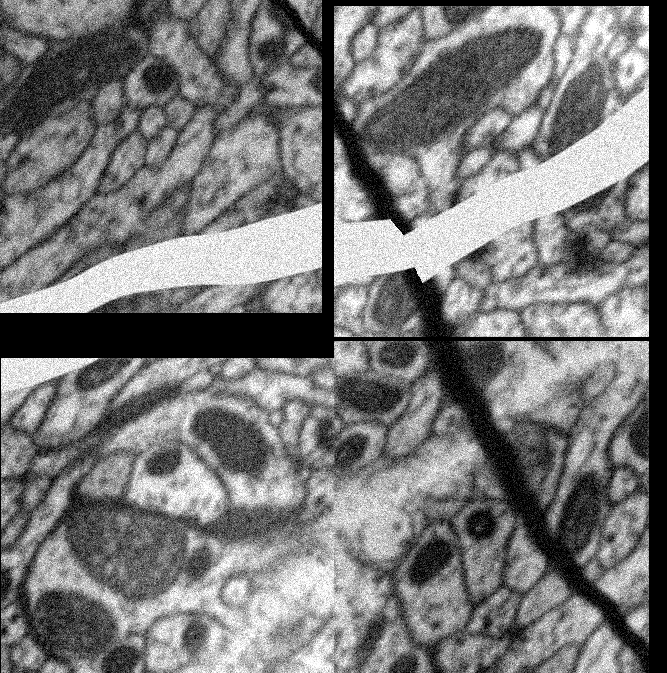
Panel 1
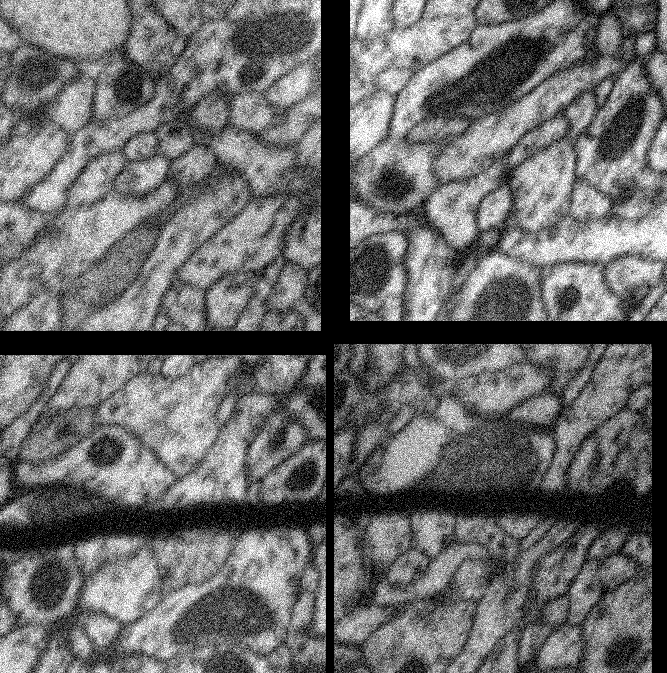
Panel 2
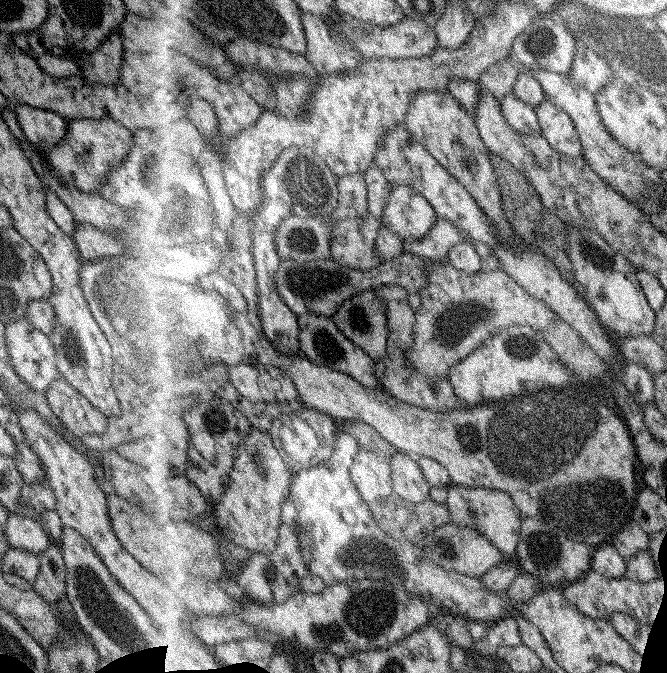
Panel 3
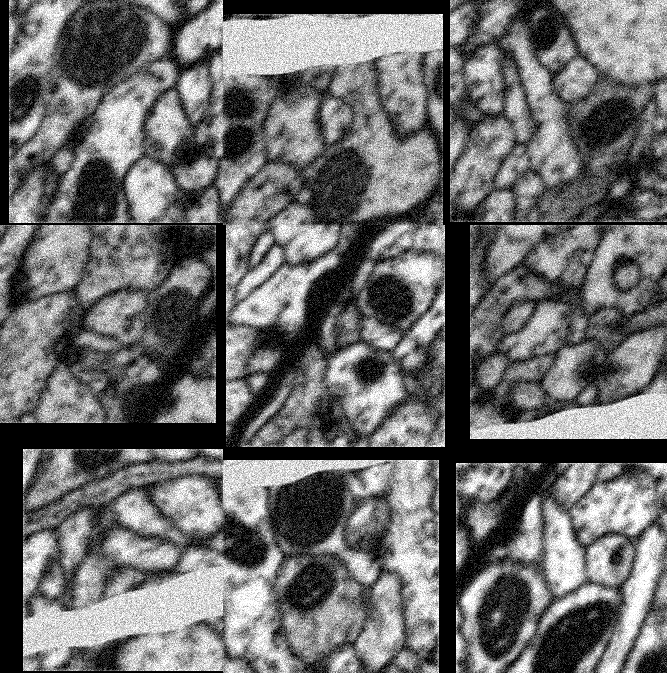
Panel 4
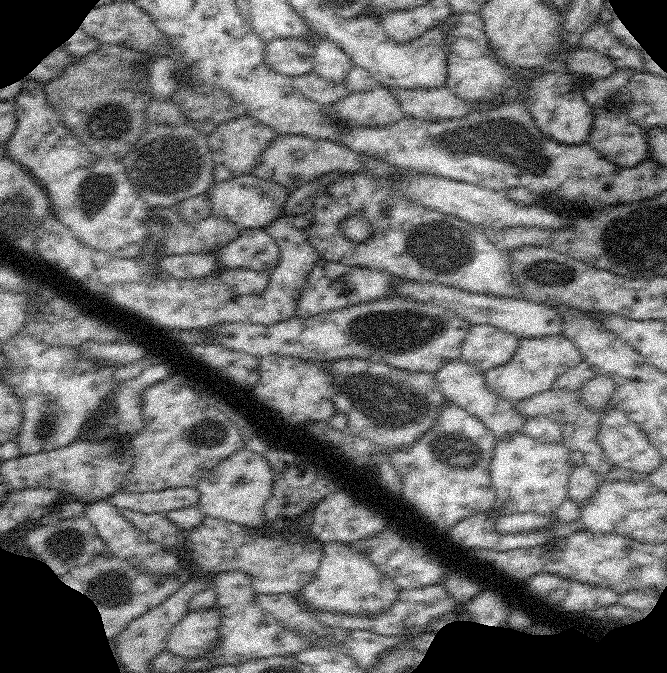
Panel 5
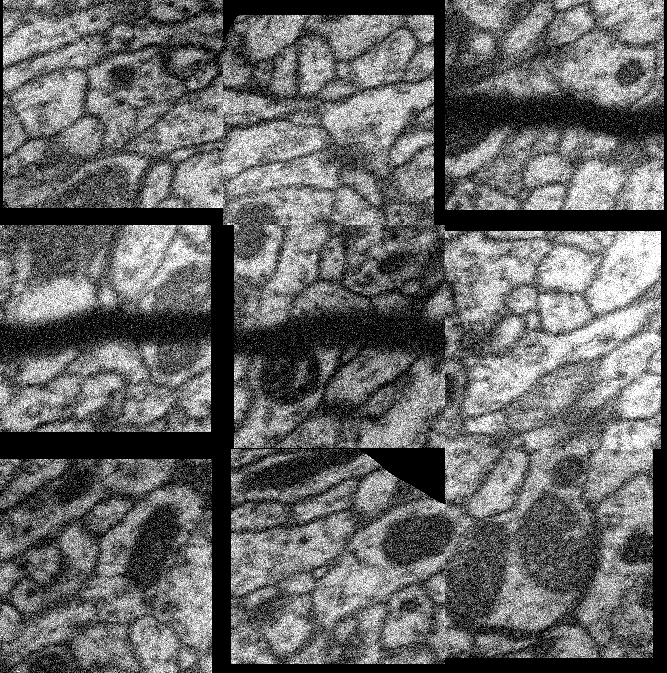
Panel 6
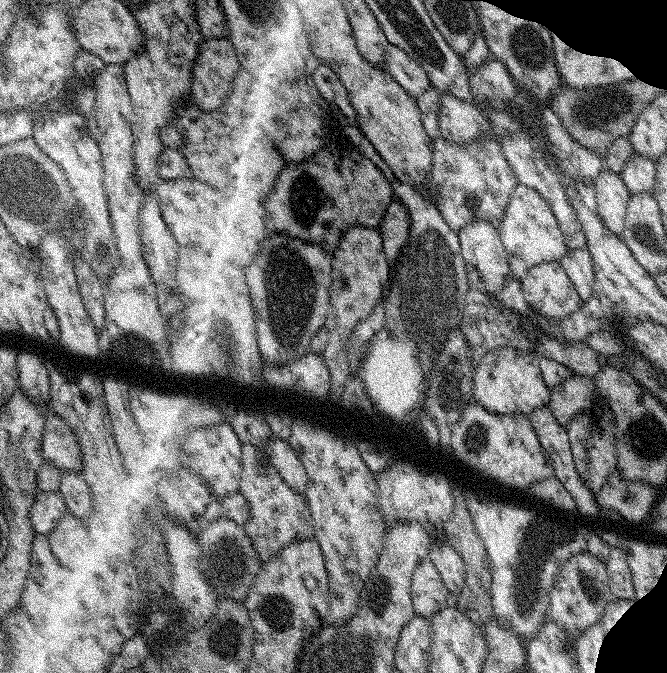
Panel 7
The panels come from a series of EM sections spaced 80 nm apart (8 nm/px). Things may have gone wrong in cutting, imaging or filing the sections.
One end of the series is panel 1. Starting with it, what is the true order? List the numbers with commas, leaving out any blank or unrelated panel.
1, 3, 2, 6, 7, 5, 4

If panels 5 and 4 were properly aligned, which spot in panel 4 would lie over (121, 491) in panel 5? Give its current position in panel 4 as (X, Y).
(237, 316)

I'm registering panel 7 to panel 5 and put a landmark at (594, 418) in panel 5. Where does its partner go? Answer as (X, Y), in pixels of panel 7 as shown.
(210, 124)

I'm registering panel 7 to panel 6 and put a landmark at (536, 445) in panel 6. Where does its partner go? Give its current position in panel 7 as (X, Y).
(126, 617)

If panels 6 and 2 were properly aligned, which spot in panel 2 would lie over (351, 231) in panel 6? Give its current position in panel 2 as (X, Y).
(620, 197)

